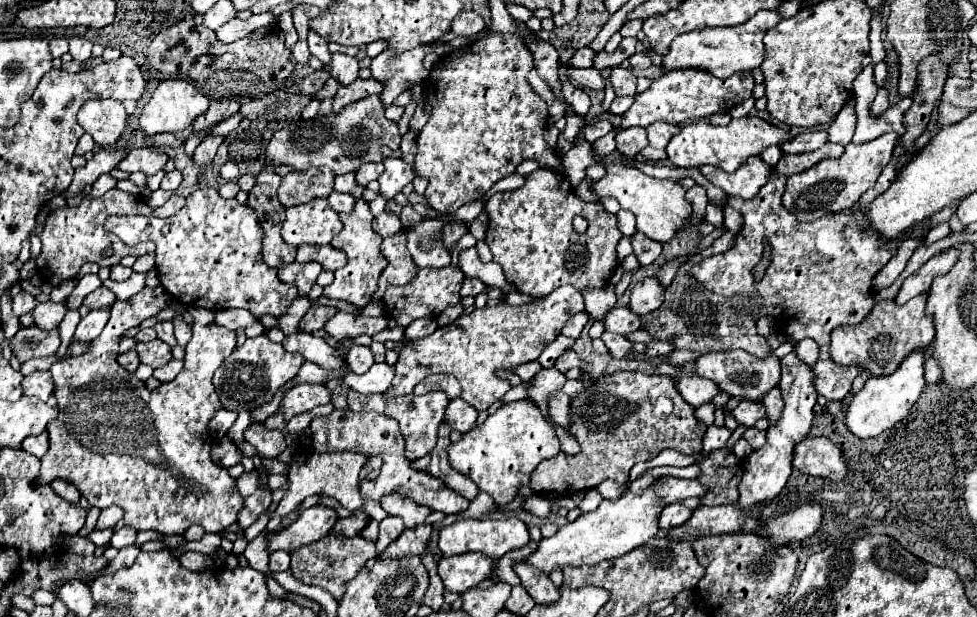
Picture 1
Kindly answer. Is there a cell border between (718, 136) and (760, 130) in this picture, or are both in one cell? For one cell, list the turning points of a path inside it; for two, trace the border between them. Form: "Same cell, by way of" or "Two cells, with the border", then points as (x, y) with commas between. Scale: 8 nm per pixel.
Same cell, by way of (739, 139)

